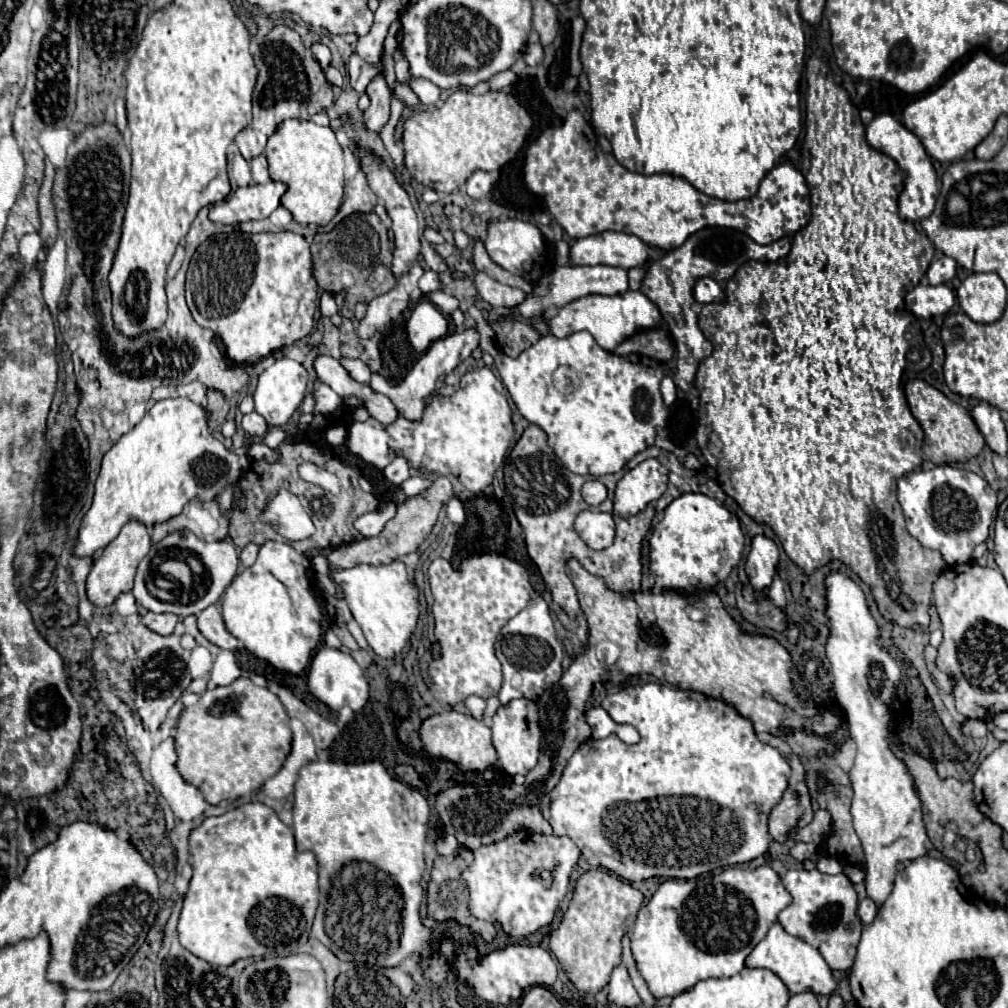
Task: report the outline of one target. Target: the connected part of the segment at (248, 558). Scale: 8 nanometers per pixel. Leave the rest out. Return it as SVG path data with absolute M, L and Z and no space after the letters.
M247 544L247 546L241 550L241 554L239 554L241 564L243 564L245 568L251 566L251 564L255 562L255 558L257 558L257 552L259 552L259 546L257 546L257 544Z

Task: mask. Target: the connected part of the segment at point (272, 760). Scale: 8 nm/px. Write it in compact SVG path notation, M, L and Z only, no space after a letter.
M239 678L231 686L207 690L197 704L185 708L175 730L177 770L195 784L209 804L253 792L275 776L291 752L289 716L281 700L267 688Z

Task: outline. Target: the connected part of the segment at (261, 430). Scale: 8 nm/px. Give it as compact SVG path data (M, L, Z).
M257 412L245 414L245 416L241 418L241 426L243 426L243 430L245 430L251 438L255 438L255 436L263 436L263 434L265 434L265 424L261 422L261 418L259 418Z

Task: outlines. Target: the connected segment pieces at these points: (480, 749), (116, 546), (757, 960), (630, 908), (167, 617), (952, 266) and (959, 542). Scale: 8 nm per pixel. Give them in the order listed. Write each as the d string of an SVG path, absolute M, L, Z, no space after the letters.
M455 710L435 714L427 718L421 726L421 740L425 750L435 758L445 758L455 762L461 770L477 770L483 772L497 762L497 752L491 742L491 730L485 726L483 720L477 720L467 714L459 714Z
M129 520L121 528L119 536L95 560L95 564L93 564L93 568L91 568L89 576L87 576L87 598L95 606L109 606L109 604L115 602L115 598L121 592L131 592L137 564L143 560L143 556L147 556L149 548L151 548L149 528L143 522L139 522L139 520Z
M777 922L769 928L767 936L747 956L745 966L747 968L765 968L765 970L775 972L783 980L783 984L787 986L791 996L795 996L799 992L807 992L807 990L815 992L815 996L831 996L837 990L837 980L835 980L831 968L827 966L827 962L823 960L823 956L813 946L803 942L801 938L787 934Z
M589 870L579 878L569 910L563 914L557 930L551 932L551 952L579 990L597 994L607 986L613 968L621 964L621 940L633 926L641 904L643 894L609 872Z
M147 612L143 616L143 624L147 628L151 628L153 632L163 634L163 636L173 634L173 628L175 628L177 622L179 622L179 618L175 614L153 614L153 612Z
M939 256L931 262L929 270L927 270L927 278L929 284L945 284L949 280L953 280L957 276L957 262L951 256Z
M947 464L903 476L897 482L897 498L909 534L917 538L921 546L939 550L949 566L969 562L973 548L987 540L989 526L997 512L997 494L985 478Z

